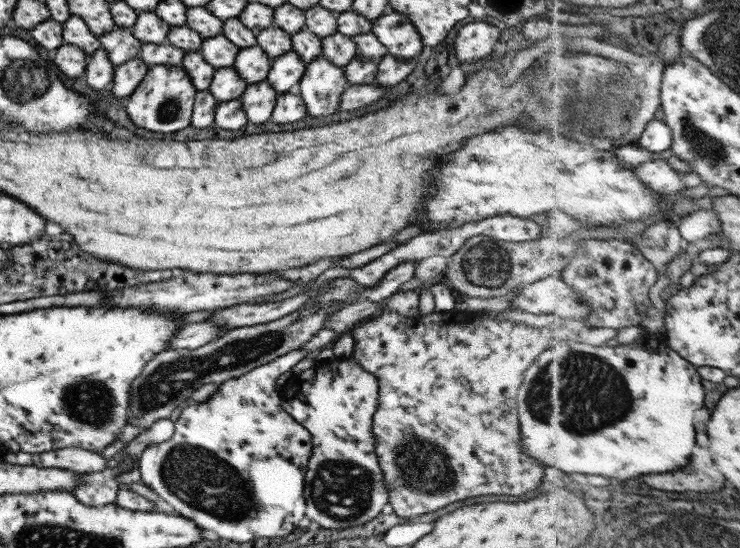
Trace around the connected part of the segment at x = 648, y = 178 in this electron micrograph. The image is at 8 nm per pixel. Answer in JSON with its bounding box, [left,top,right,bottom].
[634,159,686,193]

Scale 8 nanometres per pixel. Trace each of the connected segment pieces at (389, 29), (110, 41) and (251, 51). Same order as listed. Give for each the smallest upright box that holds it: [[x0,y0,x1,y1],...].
[[371,9,423,60],[97,28,141,67],[232,45,270,86]]

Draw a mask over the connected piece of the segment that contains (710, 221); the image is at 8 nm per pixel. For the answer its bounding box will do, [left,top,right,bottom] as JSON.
[677,208,724,243]

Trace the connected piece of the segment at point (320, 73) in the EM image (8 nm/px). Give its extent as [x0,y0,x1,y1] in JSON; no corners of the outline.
[299,57,349,117]

